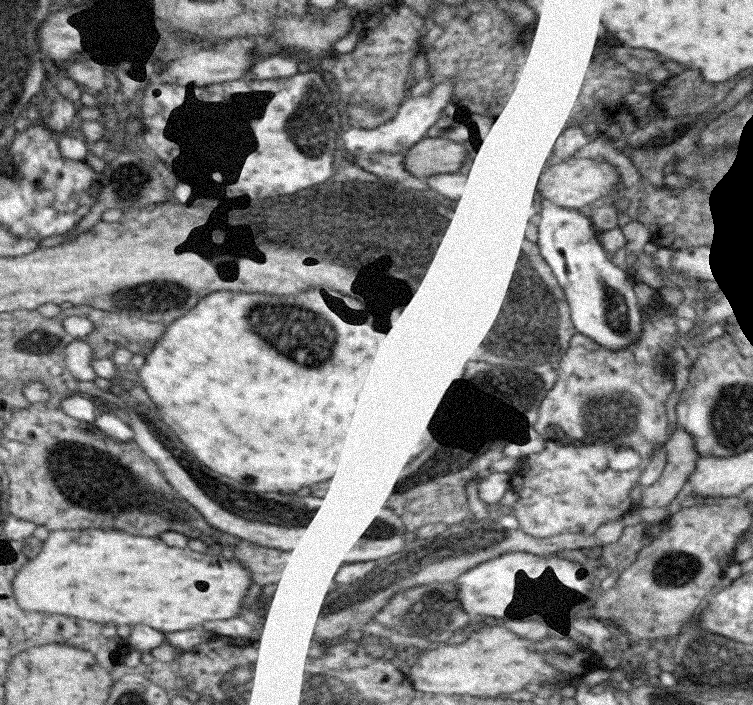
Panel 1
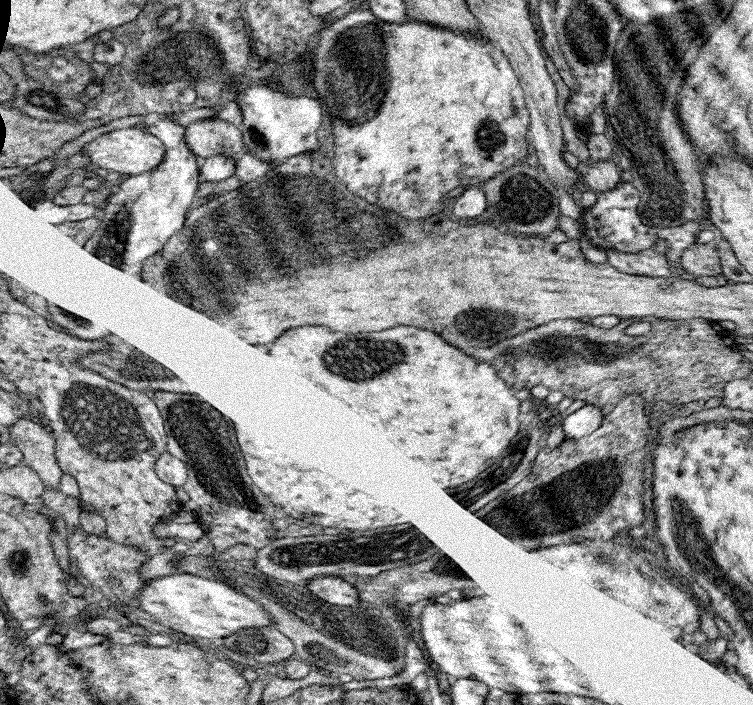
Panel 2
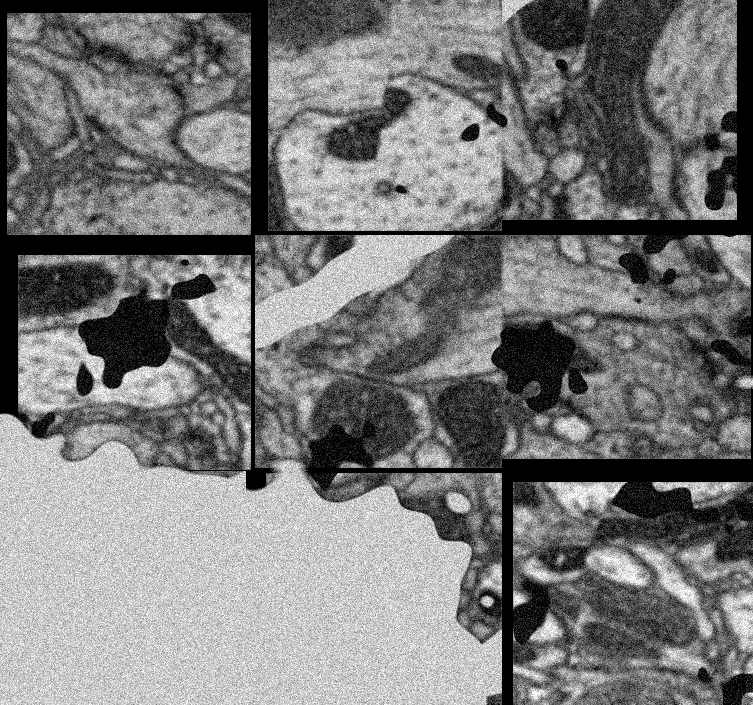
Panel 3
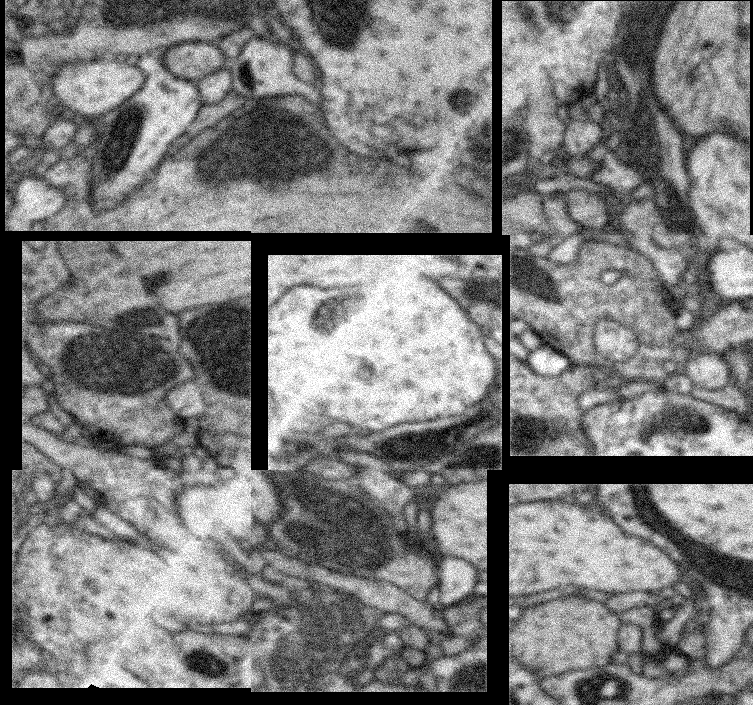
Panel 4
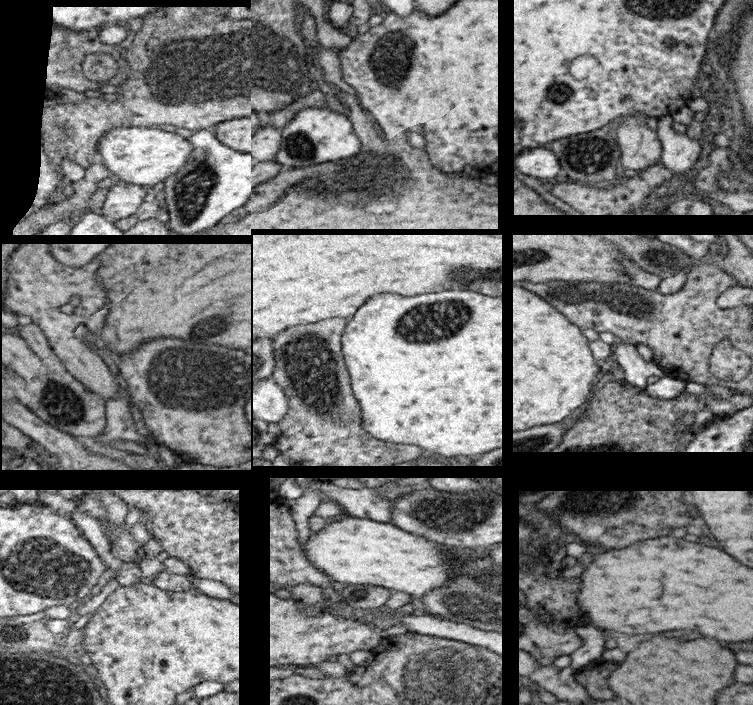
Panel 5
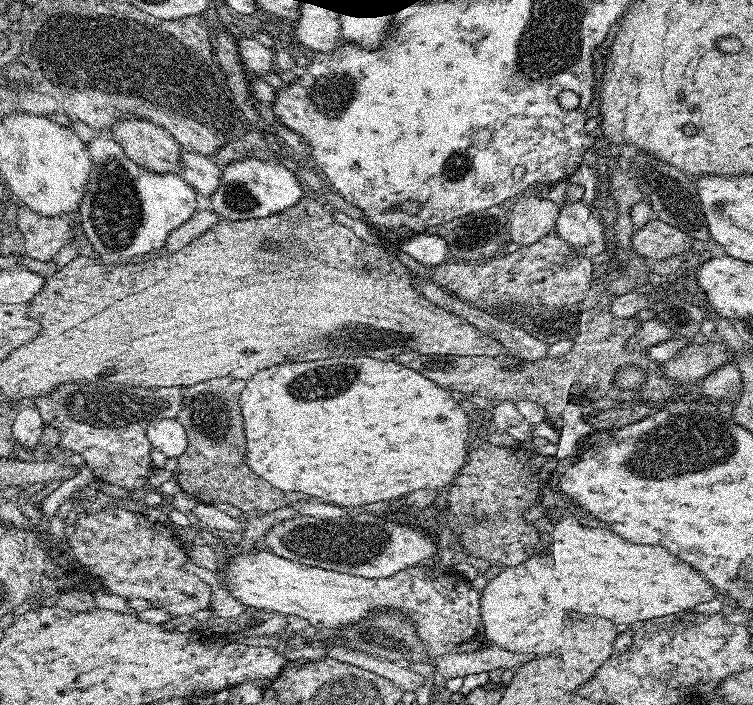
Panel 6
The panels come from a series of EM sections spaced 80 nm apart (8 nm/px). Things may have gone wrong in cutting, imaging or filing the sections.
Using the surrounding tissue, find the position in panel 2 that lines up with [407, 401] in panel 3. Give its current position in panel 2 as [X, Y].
[141, 411]

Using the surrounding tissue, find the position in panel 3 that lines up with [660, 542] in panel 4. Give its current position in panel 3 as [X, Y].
[196, 361]

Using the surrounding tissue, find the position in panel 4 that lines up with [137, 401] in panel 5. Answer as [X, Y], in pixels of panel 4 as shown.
[52, 380]

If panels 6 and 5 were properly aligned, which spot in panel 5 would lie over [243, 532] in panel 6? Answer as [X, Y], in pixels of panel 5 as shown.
[356, 503]

